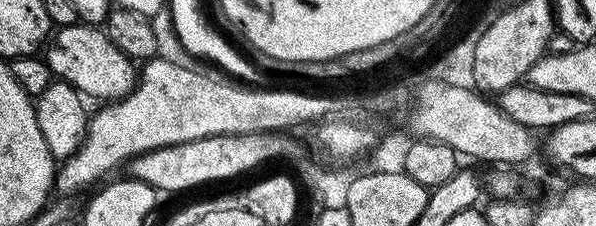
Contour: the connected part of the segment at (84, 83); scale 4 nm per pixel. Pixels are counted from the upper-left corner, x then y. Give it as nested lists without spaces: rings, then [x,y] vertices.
[[[77,23],[70,26],[59,27],[49,36],[42,49],[44,62],[50,67],[53,78],[64,81],[76,88],[76,92],[85,98],[100,101],[96,103],[111,103],[125,97],[129,91],[136,86],[138,80],[138,69],[132,60],[129,59],[104,33],[103,28],[92,23]]]

